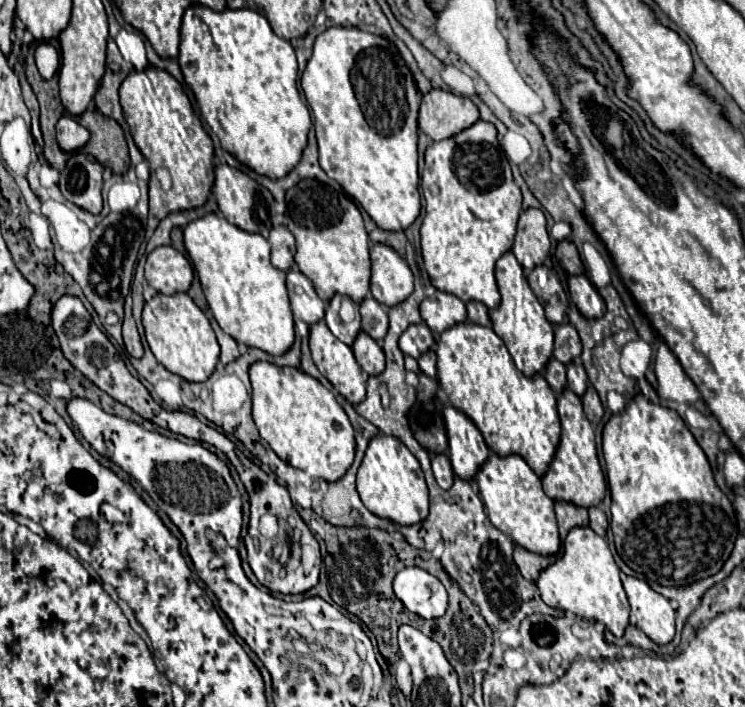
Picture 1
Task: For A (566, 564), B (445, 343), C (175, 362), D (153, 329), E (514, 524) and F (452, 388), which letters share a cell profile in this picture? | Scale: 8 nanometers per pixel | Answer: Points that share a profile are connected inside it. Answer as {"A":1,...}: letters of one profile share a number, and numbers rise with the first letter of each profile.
{"A":1,"B":2,"C":3,"D":3,"E":4,"F":2}

